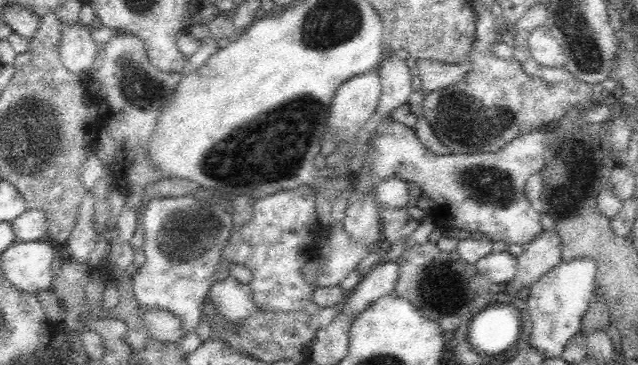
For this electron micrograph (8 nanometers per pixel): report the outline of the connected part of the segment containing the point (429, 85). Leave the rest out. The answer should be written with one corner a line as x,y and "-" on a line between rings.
417,60
415,76
420,78
421,91
427,95
435,90
445,89
461,82
470,67
466,63
445,64
426,60

